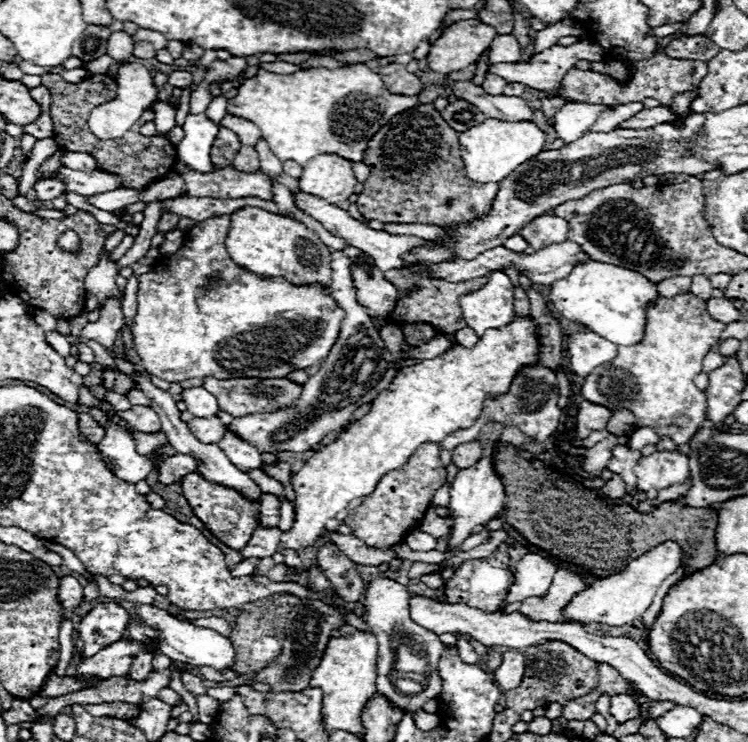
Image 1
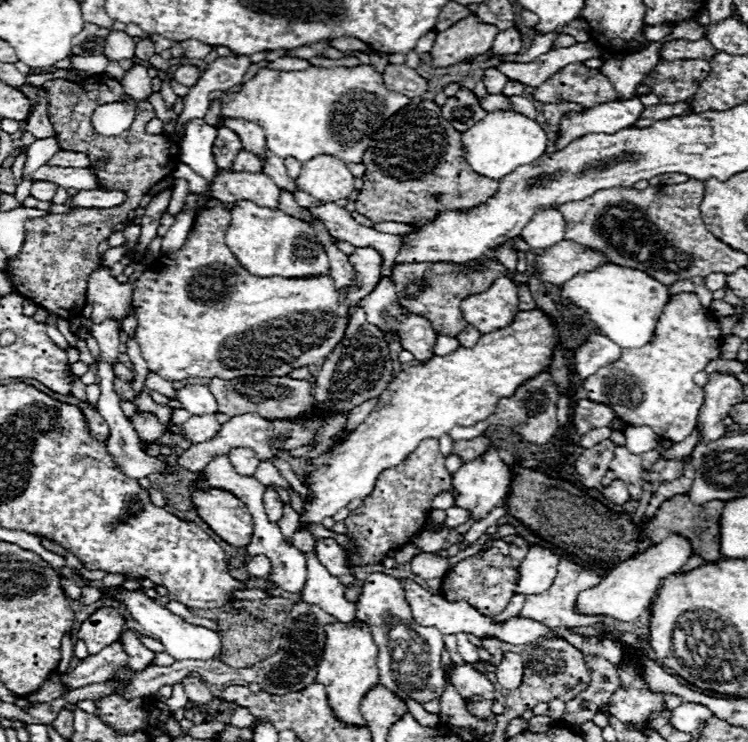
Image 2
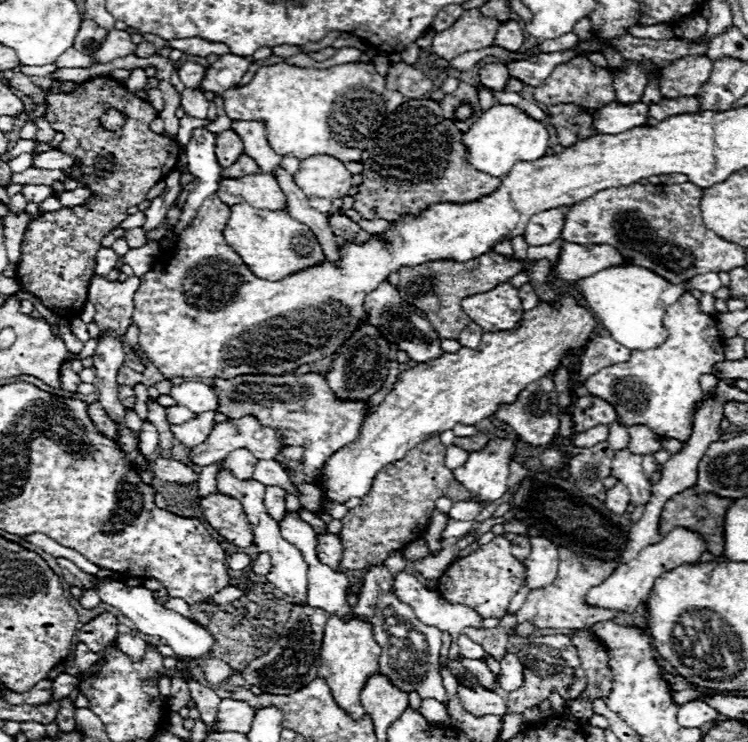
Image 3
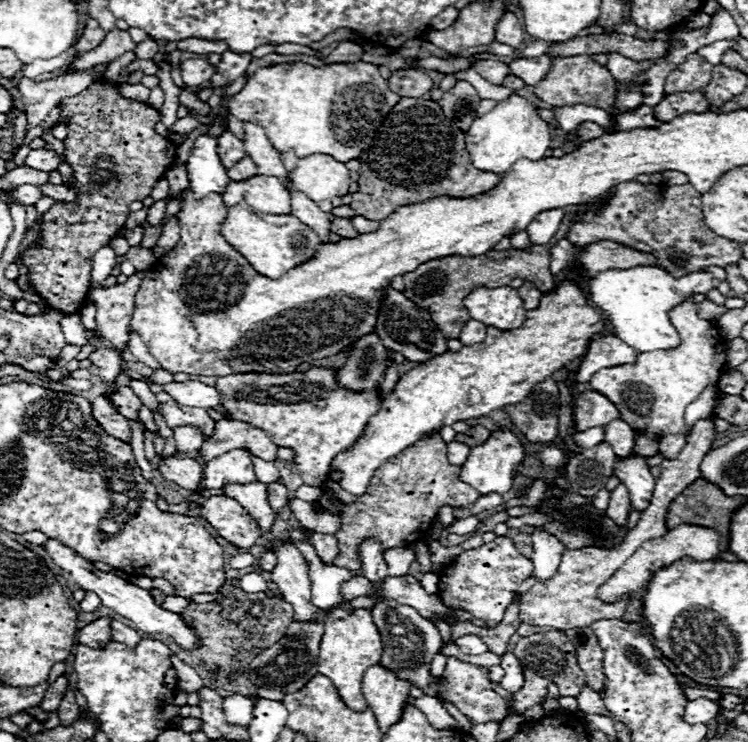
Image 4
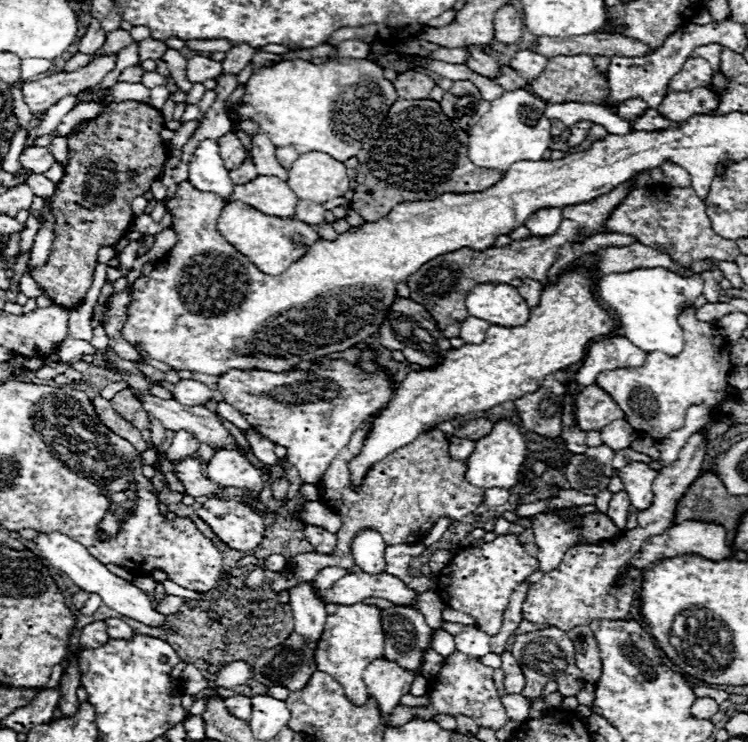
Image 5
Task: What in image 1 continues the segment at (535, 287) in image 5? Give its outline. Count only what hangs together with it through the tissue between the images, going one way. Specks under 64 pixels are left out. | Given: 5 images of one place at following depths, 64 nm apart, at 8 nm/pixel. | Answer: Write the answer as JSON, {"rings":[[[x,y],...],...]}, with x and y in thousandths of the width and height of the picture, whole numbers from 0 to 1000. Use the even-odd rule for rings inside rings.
{"rings":[[[690,388],[690,394],[687,394],[687,420],[690,420],[690,426],[706,426],[706,420],[709,420],[709,404],[698,388]]]}

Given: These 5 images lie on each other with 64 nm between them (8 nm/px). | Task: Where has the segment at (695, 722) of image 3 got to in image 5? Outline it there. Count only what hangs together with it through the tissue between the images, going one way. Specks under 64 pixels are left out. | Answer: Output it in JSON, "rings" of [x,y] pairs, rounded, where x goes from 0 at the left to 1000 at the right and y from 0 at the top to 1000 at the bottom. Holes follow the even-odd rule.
{"rings":[[[933,941],[922,954],[922,962],[936,970],[949,970],[957,960],[960,960],[960,949],[952,941]]]}

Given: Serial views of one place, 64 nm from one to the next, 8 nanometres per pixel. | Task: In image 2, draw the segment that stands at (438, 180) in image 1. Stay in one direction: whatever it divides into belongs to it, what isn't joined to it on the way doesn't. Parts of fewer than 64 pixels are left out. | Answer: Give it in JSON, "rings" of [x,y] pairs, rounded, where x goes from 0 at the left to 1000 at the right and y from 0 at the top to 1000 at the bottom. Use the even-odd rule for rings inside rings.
{"rings":[[[578,135],[545,140],[537,151],[529,151],[516,162],[516,167],[503,178],[492,202],[484,210],[489,224],[487,253],[476,267],[476,283],[500,299],[543,299],[543,302],[570,302],[583,294],[586,286],[612,283],[626,286],[644,278],[655,264],[666,259],[666,245],[636,237],[620,216],[615,178],[591,156],[588,146]]]}

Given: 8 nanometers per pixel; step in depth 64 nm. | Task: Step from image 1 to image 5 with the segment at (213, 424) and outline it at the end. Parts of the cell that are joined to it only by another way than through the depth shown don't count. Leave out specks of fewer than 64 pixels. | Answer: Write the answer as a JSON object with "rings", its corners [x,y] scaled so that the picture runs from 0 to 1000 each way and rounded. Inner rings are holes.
{"rings":[[[238,580],[233,585],[227,604],[222,606],[222,617],[225,620],[246,620],[254,612],[259,612],[265,606],[265,601],[267,601],[267,596],[251,580]]]}

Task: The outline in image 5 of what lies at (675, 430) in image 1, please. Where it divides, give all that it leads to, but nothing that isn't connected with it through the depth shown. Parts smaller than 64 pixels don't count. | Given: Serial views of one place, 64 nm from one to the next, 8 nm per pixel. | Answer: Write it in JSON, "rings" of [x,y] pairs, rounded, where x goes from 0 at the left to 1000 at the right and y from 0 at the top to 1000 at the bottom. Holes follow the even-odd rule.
{"rings":[[[920,412],[909,420],[906,437],[912,439],[912,447],[914,447],[914,469],[906,480],[893,480],[888,474],[872,474],[864,480],[864,488],[856,496],[848,496],[848,499],[826,496],[826,499],[816,499],[816,501],[802,501],[797,509],[797,520],[802,520],[810,531],[816,531],[816,536],[829,547],[829,553],[834,555],[834,566],[848,580],[861,582],[877,593],[882,593],[893,582],[901,582],[914,574],[914,561],[917,561],[917,553],[922,544],[944,542],[947,547],[955,550],[963,544],[963,539],[971,539],[971,534],[979,534],[979,531],[973,531],[973,518],[971,518],[971,509],[976,501],[973,461],[965,453],[955,453],[955,437],[930,431],[928,412]]]}

